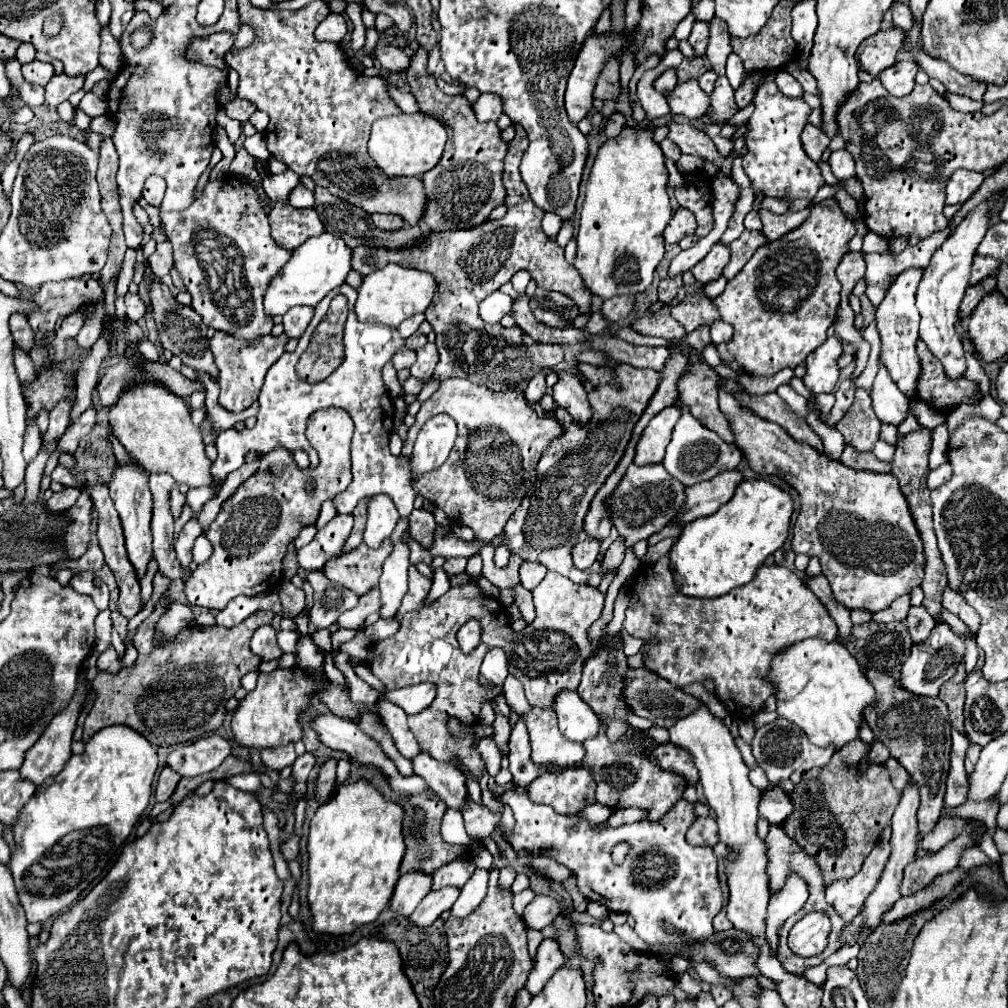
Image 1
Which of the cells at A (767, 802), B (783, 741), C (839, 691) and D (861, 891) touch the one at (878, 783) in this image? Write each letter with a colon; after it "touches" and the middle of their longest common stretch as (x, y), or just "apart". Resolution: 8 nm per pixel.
A: touches (792, 808)
B: touches (822, 765)
C: touches (848, 743)
D: touches (860, 867)

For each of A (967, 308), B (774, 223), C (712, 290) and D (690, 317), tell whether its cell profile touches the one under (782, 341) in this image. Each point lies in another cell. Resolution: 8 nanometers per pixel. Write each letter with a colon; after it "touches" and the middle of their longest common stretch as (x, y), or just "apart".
A: apart
B: touches (793, 228)
C: touches (722, 292)
D: touches (718, 309)

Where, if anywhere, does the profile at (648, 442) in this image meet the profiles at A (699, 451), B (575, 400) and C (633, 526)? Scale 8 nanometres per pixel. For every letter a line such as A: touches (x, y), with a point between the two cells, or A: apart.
A: touches (672, 432)
B: apart
C: touches (646, 464)

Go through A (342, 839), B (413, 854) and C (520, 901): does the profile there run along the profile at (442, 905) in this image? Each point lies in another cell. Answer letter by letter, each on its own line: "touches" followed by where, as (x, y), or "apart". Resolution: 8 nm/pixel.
A: touches (418, 903)
B: apart
C: apart

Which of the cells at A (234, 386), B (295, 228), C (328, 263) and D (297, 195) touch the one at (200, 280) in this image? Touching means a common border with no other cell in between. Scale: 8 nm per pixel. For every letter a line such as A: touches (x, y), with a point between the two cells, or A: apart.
A: touches (240, 337)
B: touches (272, 237)
C: touches (264, 294)
D: apart

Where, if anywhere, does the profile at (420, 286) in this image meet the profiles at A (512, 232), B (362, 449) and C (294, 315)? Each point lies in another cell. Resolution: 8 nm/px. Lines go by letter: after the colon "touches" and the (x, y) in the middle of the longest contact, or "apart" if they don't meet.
A: touches (410, 267)
B: touches (367, 321)
C: apart

